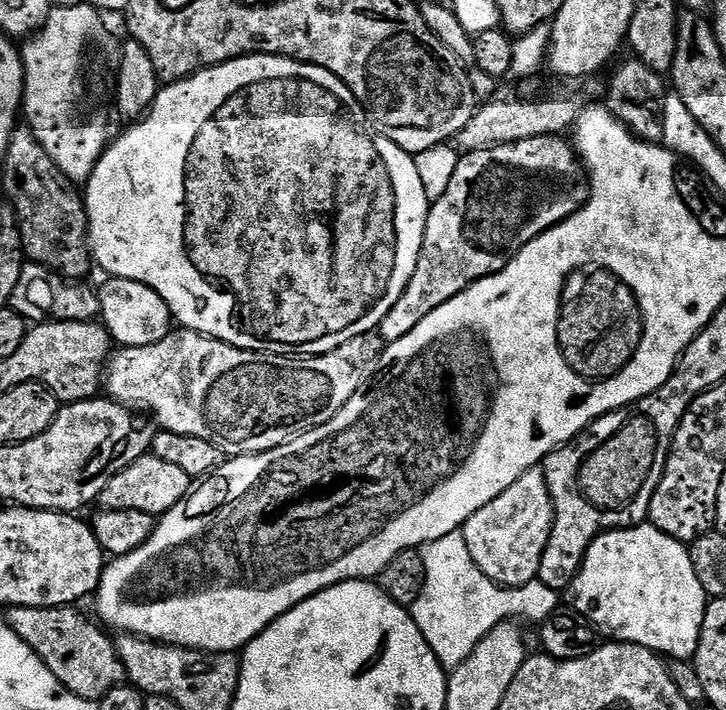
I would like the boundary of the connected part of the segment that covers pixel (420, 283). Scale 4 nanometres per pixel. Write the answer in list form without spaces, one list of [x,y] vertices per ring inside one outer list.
[[[560,136],[526,138],[522,142],[497,148],[481,146],[477,152],[459,157],[454,178],[450,178],[450,186],[446,186],[446,194],[442,194],[442,198],[438,198],[429,207],[418,266],[414,266],[414,274],[402,298],[394,302],[394,310],[390,310],[390,314],[386,314],[381,322],[378,335],[385,342],[391,342],[410,334],[410,330],[414,330],[414,326],[418,326],[426,314],[450,302],[450,298],[466,290],[476,280],[502,271],[531,240],[555,224],[570,219],[588,201],[589,195],[586,173],[576,155],[576,149]]]

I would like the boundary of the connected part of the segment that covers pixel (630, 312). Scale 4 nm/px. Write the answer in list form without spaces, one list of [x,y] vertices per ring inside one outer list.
[[[603,266],[591,270],[577,270],[568,277],[564,285],[564,298],[560,301],[560,321],[558,322],[558,342],[568,365],[584,380],[603,382],[617,376],[634,358],[644,333],[644,313],[636,295]]]

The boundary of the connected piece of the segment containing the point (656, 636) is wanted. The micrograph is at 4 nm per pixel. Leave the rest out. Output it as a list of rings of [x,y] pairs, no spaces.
[[[645,522],[635,528],[614,528],[602,533],[592,543],[590,550],[586,550],[586,558],[574,582],[570,582],[566,599],[571,611],[585,616],[596,627],[597,632],[613,641],[637,644],[672,660],[691,661],[698,650],[702,622],[710,597],[702,582],[698,582],[692,553],[685,541],[667,536],[650,522]]]

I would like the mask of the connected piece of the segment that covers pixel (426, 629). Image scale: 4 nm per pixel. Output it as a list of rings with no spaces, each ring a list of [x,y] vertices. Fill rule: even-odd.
[[[463,531],[446,534],[423,545],[419,551],[426,562],[426,586],[410,611],[418,630],[422,630],[422,638],[426,638],[430,650],[434,650],[446,670],[466,662],[466,658],[474,654],[474,646],[478,646],[494,626],[515,620],[543,622],[558,610],[558,594],[550,590],[550,586],[537,583],[535,588],[532,584],[506,588],[486,578],[478,562],[470,558],[470,546],[466,546]],[[532,590],[536,591],[536,608],[532,608]]]

